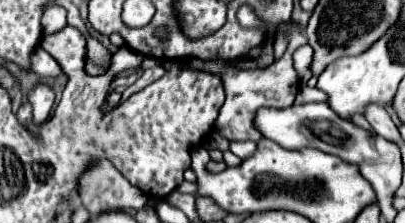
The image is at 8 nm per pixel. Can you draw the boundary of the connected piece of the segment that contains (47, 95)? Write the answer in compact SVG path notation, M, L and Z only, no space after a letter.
M39 85L29 93L29 103L33 105L33 125L43 125L49 119L55 93L47 85Z

